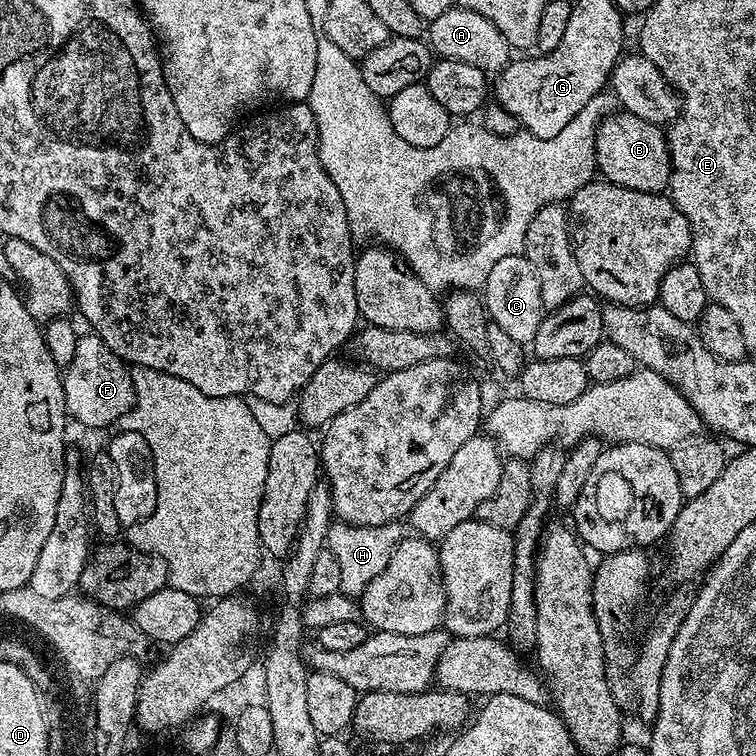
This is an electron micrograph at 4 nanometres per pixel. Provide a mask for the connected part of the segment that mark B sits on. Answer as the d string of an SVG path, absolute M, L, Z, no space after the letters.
M623 110L604 117L596 129L596 166L609 184L663 193L672 183L672 159L665 129Z

